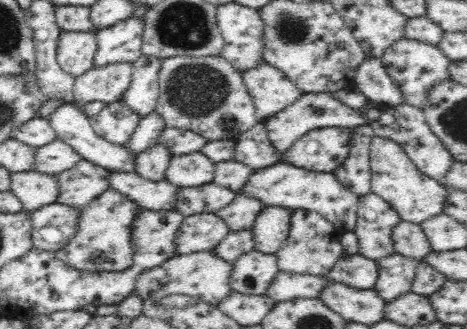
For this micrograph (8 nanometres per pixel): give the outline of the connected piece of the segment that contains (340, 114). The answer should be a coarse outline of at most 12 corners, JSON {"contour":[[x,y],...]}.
{"contour":[[303,93],[265,124],[280,157],[310,130],[367,125],[331,93]]}

